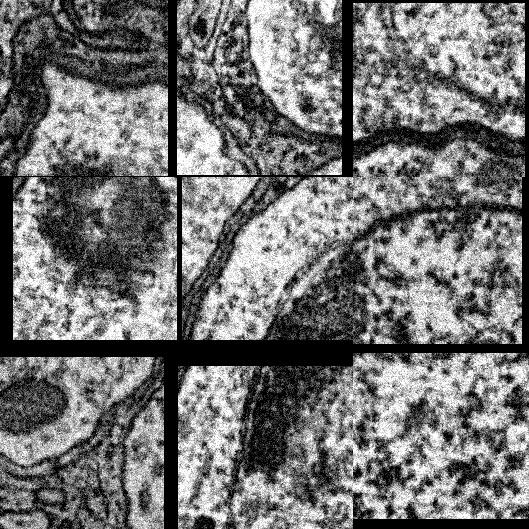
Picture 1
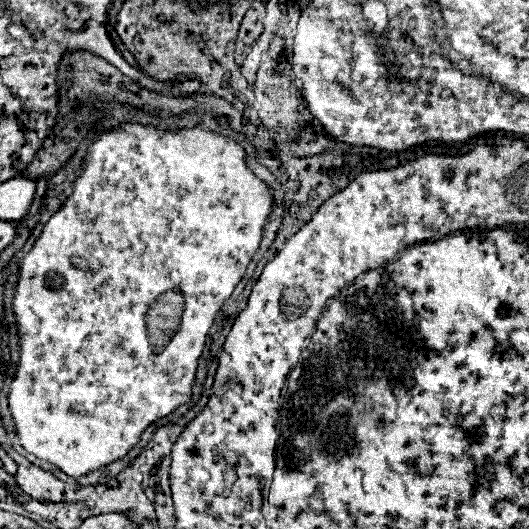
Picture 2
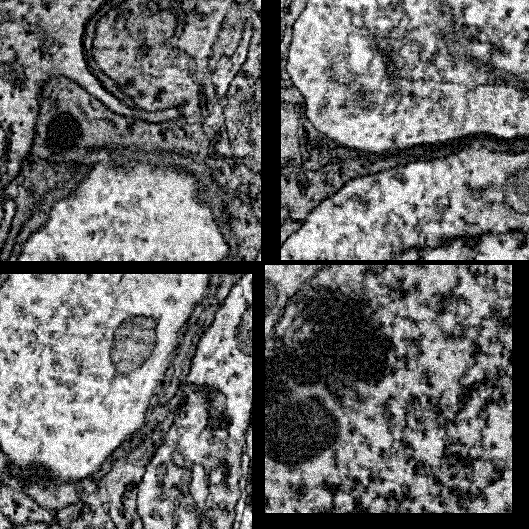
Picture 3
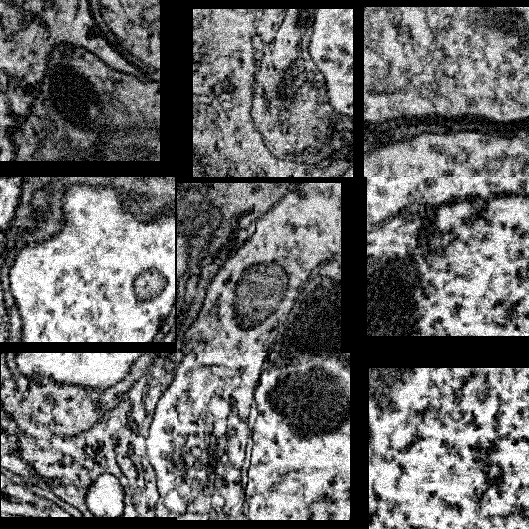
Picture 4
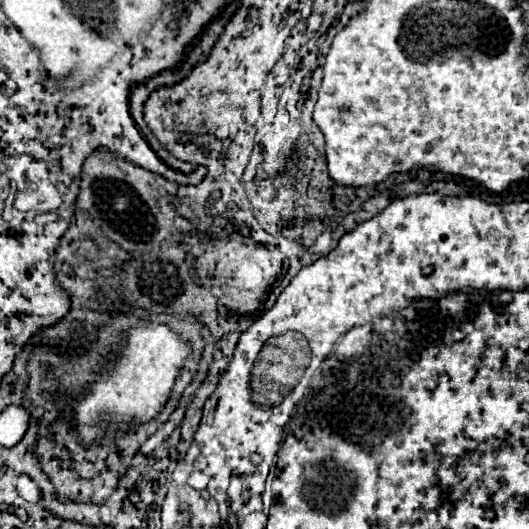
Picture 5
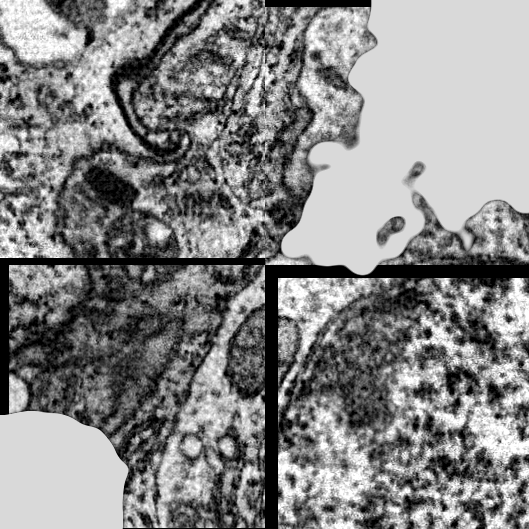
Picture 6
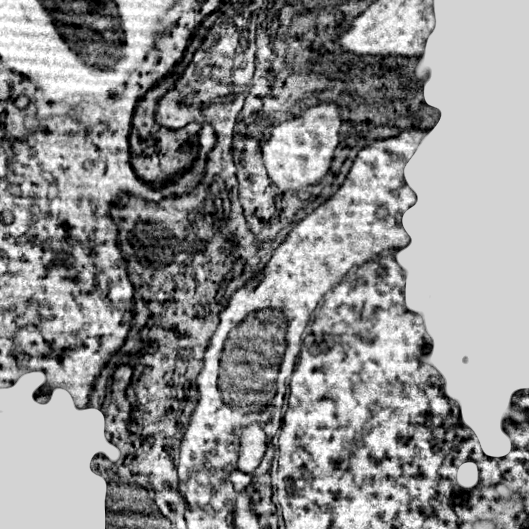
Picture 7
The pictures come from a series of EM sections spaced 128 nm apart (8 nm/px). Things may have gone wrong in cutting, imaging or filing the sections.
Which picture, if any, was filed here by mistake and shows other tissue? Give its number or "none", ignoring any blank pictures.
none

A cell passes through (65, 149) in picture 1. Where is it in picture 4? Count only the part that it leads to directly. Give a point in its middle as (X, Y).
(84, 323)

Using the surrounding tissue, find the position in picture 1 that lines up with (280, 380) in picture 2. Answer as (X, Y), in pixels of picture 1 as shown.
(246, 379)

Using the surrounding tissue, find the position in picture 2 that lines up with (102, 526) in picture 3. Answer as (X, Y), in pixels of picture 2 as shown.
(131, 500)

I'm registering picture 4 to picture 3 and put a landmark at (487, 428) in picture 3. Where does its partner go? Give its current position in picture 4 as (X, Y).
(522, 429)

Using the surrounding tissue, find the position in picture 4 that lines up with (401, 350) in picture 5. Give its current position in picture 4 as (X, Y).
(402, 260)

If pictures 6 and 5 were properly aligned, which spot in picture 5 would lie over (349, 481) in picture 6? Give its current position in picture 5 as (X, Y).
(349, 505)

